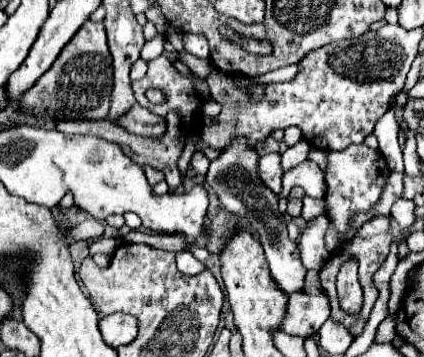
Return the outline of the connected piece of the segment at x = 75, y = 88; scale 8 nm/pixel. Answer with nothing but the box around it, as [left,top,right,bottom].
[23,21,113,121]

